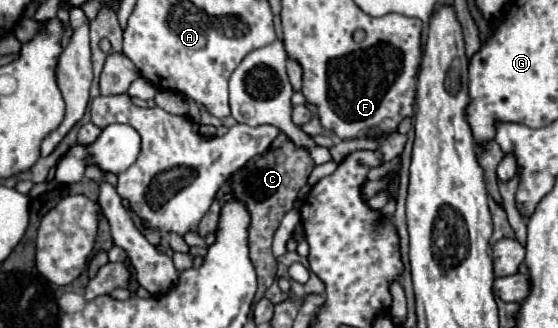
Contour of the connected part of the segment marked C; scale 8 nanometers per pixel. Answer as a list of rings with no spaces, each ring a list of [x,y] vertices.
[[[287,141],[281,149],[273,149],[267,155],[263,155],[261,159],[255,161],[255,165],[251,167],[243,167],[241,171],[237,171],[233,175],[233,187],[229,193],[225,193],[223,199],[215,201],[211,205],[211,209],[207,211],[207,215],[201,219],[199,223],[199,235],[205,237],[207,233],[213,233],[217,229],[217,219],[219,219],[219,211],[221,205],[225,201],[229,201],[233,195],[241,201],[245,201],[249,205],[251,211],[251,227],[249,227],[249,249],[251,249],[251,261],[255,265],[257,271],[257,279],[259,279],[259,289],[255,295],[255,301],[259,301],[263,297],[263,293],[271,287],[271,283],[275,281],[275,271],[277,271],[277,261],[271,253],[271,241],[273,241],[273,233],[279,227],[279,221],[283,219],[283,215],[293,207],[293,203],[297,201],[299,189],[307,183],[307,177],[311,173],[311,169],[315,167],[309,151],[305,147],[297,147],[293,141]]]

